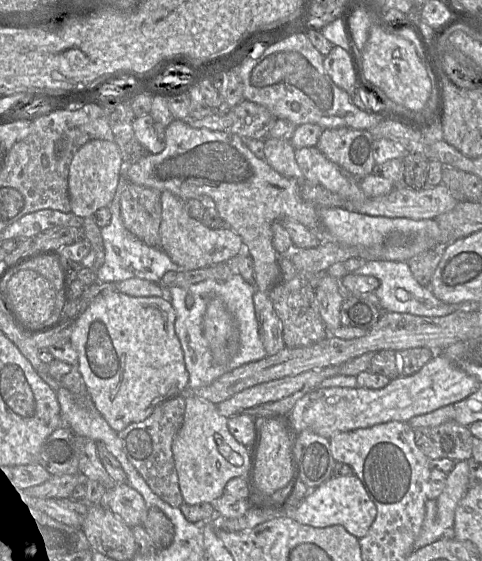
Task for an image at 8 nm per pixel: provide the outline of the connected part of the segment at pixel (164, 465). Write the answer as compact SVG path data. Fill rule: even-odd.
M184 396L167 400L157 406L148 418L141 422L132 423L118 433L128 460L143 477L150 489L174 508L180 508L184 503L175 469L172 443L182 427L185 407Z

